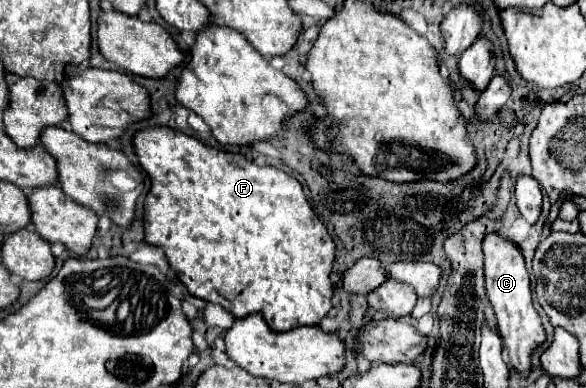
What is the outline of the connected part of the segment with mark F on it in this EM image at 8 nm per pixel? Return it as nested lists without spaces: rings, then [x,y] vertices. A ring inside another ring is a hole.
[[[164,125],[136,131],[132,145],[152,183],[144,201],[144,241],[164,251],[170,269],[192,295],[222,305],[234,317],[260,313],[274,331],[314,325],[328,315],[332,307],[328,275],[336,245],[292,175],[270,165],[260,167],[240,153],[204,145]]]

